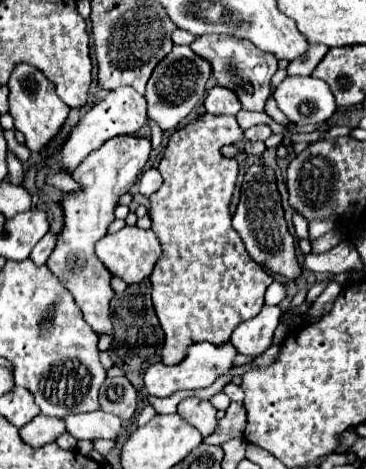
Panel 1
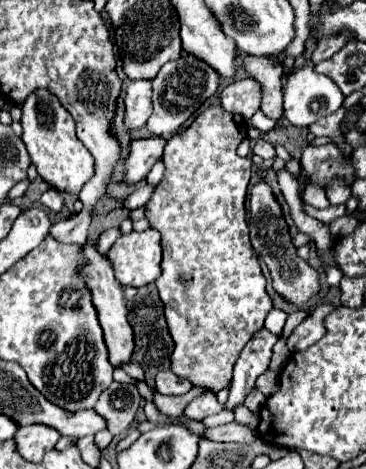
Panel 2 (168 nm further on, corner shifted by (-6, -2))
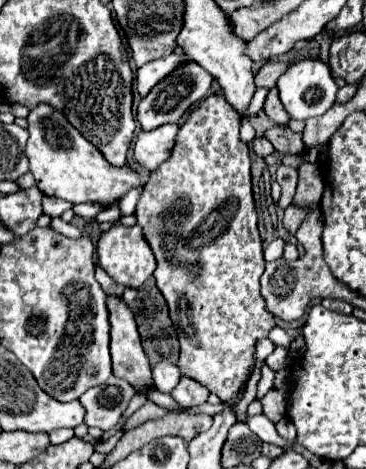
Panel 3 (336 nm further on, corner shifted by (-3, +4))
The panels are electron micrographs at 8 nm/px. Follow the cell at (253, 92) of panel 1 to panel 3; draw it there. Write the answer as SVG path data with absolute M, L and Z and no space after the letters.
M273 86L271 88L271 92L269 92L269 96L267 96L267 100L265 100L265 114L275 122L275 124L279 124L279 126L285 126L287 122L289 122L289 114L285 112L285 108L283 108L283 104L281 104L281 100L279 100L279 90Z

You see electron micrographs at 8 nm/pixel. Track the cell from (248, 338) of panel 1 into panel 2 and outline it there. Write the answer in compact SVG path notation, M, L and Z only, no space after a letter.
M266 328L254 334L252 342L248 342L234 366L234 378L230 386L228 400L224 404L224 410L234 410L236 406L244 404L244 398L248 392L254 390L256 378L268 370L270 358L272 358L272 346L278 342L274 334L270 334Z

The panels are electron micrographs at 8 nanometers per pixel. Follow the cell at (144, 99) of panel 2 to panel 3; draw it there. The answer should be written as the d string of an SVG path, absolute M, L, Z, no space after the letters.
M171 54L167 58L161 58L161 60L153 60L145 66L141 66L137 70L137 92L141 98L147 96L147 92L159 82L163 80L163 76L167 76L169 72L173 72L173 68L177 68L177 64L185 62L185 60L191 60L189 56L177 56L177 54Z

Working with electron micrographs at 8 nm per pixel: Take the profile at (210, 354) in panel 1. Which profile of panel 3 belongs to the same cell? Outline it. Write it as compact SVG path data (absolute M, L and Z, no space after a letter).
M159 362L153 366L153 384L159 392L171 392L181 380L179 368L171 362Z

